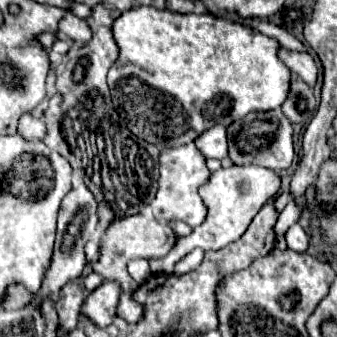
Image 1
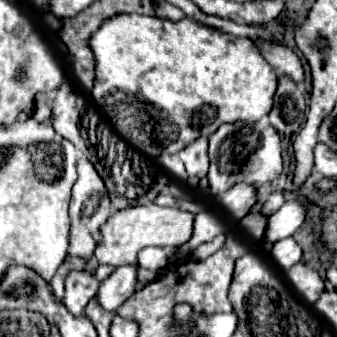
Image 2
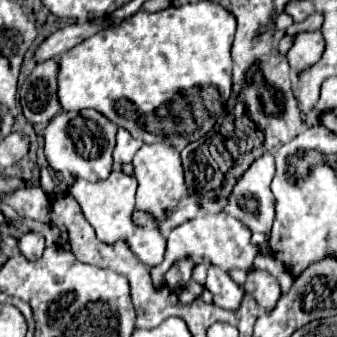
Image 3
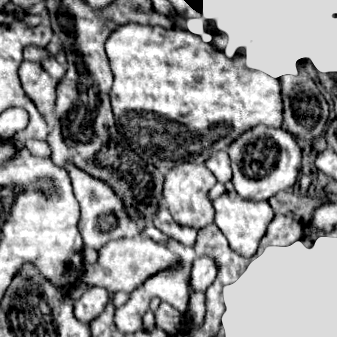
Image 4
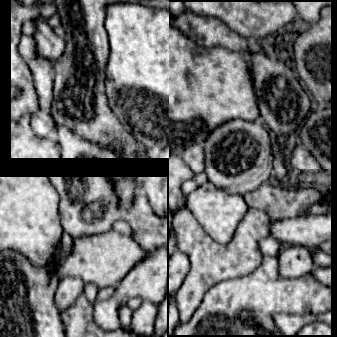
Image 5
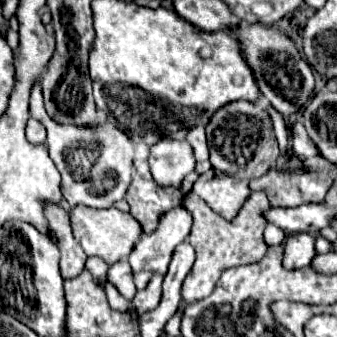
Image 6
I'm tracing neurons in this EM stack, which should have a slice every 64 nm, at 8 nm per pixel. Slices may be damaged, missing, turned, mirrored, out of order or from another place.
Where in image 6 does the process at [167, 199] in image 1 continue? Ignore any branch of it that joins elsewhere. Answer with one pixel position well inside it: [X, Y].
[170, 160]

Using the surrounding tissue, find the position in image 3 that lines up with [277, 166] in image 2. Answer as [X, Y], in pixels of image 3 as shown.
[47, 156]

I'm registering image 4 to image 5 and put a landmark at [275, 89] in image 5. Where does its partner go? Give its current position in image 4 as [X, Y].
[292, 91]

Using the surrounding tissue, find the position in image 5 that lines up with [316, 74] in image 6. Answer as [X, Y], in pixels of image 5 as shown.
[309, 90]

